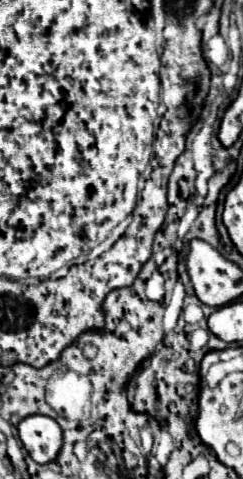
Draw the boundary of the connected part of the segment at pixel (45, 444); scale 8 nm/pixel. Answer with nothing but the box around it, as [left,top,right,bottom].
[19,415,63,463]

